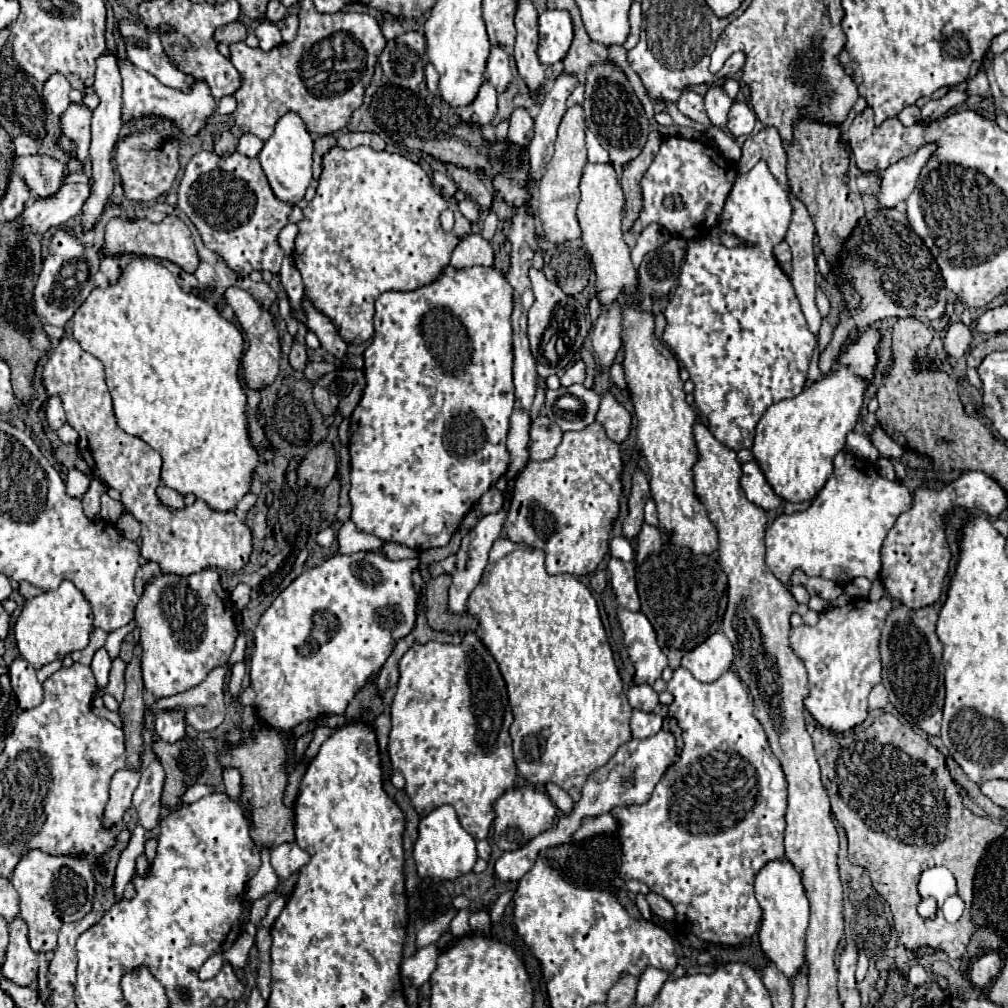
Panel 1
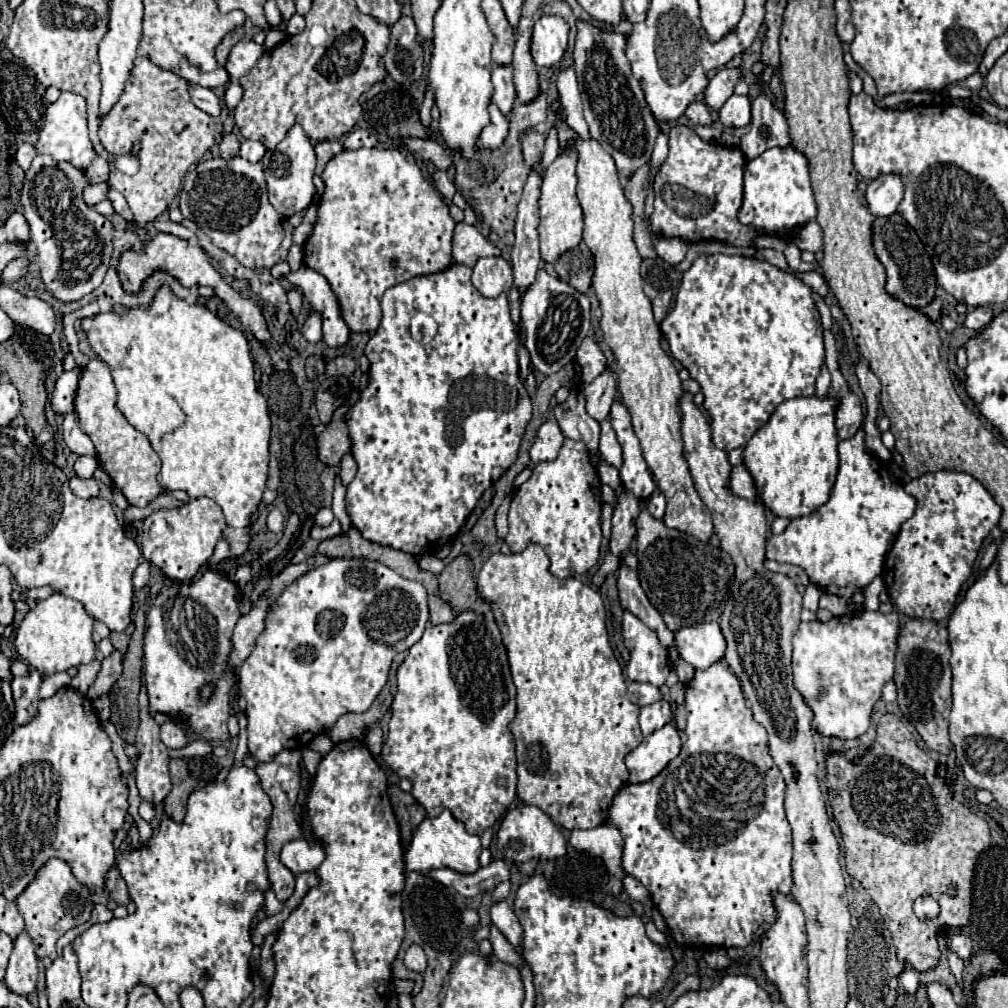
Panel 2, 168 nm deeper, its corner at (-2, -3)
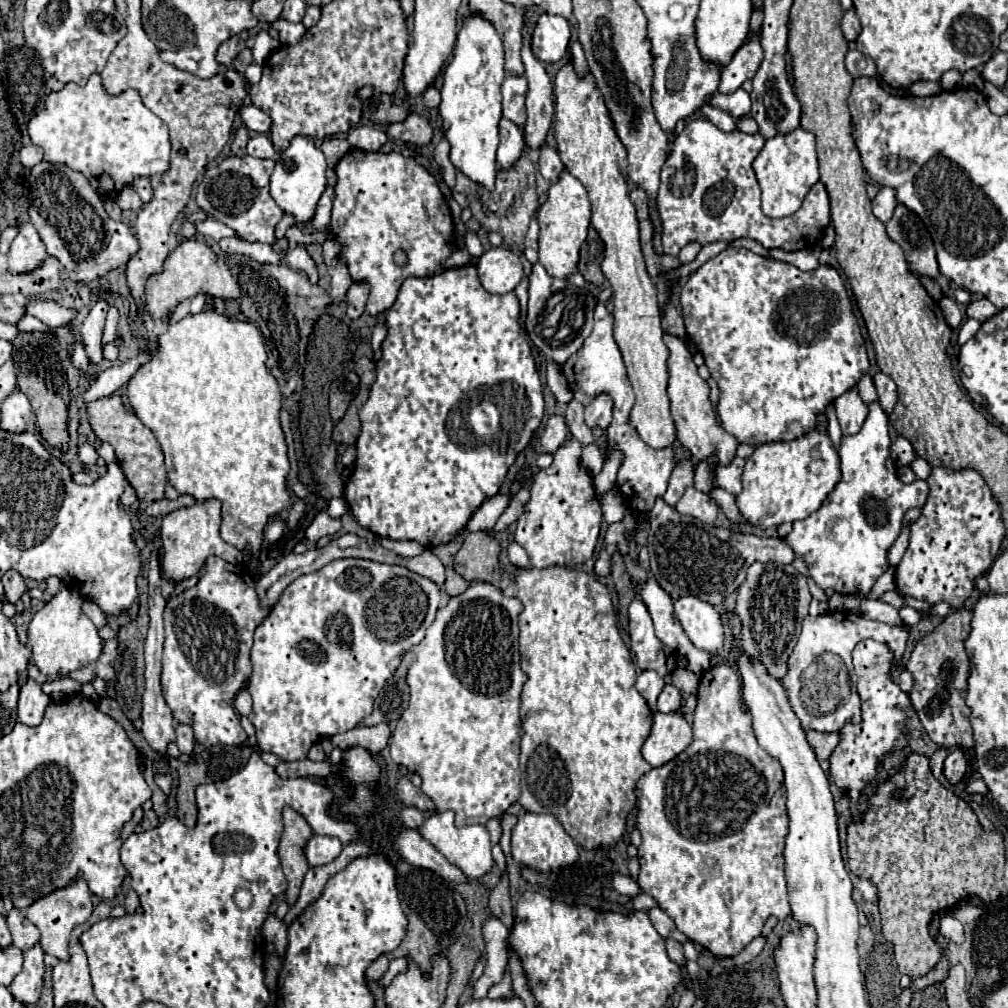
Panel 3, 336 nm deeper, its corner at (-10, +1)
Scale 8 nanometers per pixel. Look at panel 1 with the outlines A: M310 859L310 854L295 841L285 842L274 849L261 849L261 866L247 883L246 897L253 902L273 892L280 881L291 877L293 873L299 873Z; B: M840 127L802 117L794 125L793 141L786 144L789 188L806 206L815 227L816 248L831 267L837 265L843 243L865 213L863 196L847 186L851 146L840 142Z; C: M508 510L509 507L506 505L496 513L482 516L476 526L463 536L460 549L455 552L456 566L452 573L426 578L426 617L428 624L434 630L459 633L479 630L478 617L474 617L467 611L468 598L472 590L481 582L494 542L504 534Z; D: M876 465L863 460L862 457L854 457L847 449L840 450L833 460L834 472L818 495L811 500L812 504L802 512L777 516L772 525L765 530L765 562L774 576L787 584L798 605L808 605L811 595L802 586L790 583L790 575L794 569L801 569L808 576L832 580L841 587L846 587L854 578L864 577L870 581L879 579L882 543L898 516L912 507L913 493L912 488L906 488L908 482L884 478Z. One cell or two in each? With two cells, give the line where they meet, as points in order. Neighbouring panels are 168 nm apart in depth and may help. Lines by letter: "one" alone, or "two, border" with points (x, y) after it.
A: two, border (271, 849), (269, 862), (280, 880)
B: one
C: two, border (451, 573), (447, 608), (453, 613), (466, 611)
D: one

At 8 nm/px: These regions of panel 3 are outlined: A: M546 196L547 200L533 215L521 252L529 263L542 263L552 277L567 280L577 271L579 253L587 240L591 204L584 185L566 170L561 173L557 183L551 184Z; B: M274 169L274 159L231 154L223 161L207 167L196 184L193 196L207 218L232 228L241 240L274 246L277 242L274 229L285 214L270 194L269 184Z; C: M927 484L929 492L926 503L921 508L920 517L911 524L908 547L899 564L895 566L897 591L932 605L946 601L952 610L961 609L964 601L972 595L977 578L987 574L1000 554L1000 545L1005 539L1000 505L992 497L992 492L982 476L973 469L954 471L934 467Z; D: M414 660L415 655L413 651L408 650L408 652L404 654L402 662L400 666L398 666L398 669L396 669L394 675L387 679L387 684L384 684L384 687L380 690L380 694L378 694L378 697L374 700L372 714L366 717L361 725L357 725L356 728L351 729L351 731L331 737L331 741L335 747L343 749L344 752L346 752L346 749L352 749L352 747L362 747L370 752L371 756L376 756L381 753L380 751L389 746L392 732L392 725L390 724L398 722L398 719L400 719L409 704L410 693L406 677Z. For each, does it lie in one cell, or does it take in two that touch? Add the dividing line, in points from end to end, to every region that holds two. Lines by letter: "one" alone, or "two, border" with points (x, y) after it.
A: two, border (537, 214), (538, 238), (539, 261)
B: one
C: one
D: two, border (362, 724), (372, 725), (379, 722), (389, 724)

